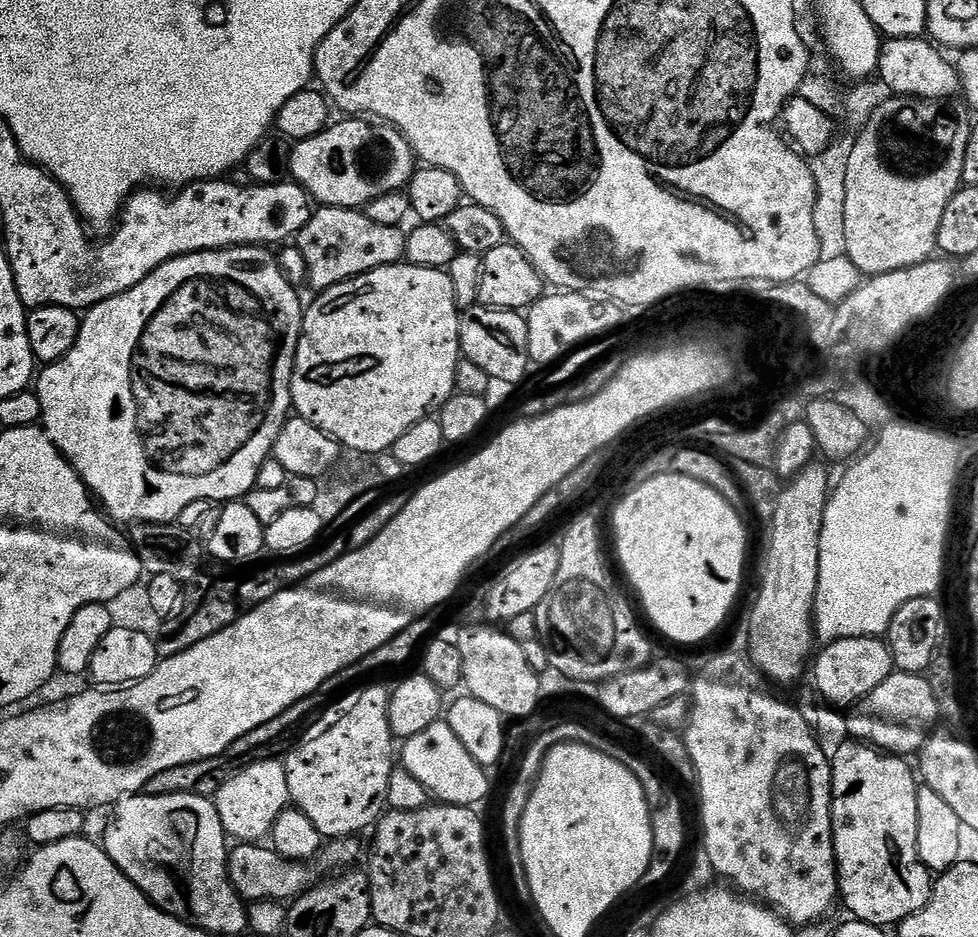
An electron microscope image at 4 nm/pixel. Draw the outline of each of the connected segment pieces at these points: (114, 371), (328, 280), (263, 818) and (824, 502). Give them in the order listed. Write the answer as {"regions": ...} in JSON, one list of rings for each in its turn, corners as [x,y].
{"regions":[[[[246,244],[242,248],[219,248],[218,250],[210,250],[209,252],[191,252],[185,256],[174,258],[162,266],[158,266],[158,270],[154,270],[146,278],[142,278],[142,282],[138,282],[138,286],[134,286],[130,290],[126,290],[122,294],[118,294],[106,302],[96,304],[93,308],[87,309],[86,315],[80,322],[80,333],[71,350],[60,360],[56,360],[54,363],[47,365],[47,367],[43,369],[44,373],[42,373],[43,371],[39,373],[38,379],[34,384],[34,391],[36,396],[40,399],[40,405],[42,406],[40,418],[44,431],[48,433],[48,436],[54,442],[54,446],[58,446],[58,450],[61,454],[70,461],[73,470],[80,475],[82,482],[87,486],[93,497],[95,497],[99,503],[100,500],[104,503],[105,509],[103,508],[103,511],[107,513],[117,525],[170,524],[179,521],[181,519],[179,516],[182,515],[191,504],[196,504],[199,500],[236,502],[247,496],[248,493],[256,487],[258,470],[262,466],[262,462],[266,462],[273,455],[276,443],[278,442],[278,434],[282,430],[282,426],[285,422],[290,419],[290,413],[293,411],[292,371],[294,370],[296,351],[298,350],[298,342],[300,341],[300,331],[304,325],[304,314],[306,311],[305,305],[303,303],[300,305],[300,296],[296,293],[299,291],[297,291],[294,285],[282,274],[279,259],[277,259],[275,255],[271,256],[268,252],[271,251],[269,251],[267,247]]],[[[319,207],[296,235],[296,247],[307,266],[307,283],[316,292],[352,280],[383,265],[399,263],[404,257],[407,235],[398,226],[381,226],[370,221],[363,211],[351,208]]],[[[267,760],[252,764],[235,773],[214,795],[214,803],[218,810],[218,818],[222,820],[225,833],[236,842],[260,842],[271,833],[278,814],[289,807],[288,787],[286,786],[286,770],[280,760]]],[[[819,463],[807,464],[793,480],[783,485],[774,518],[770,521],[772,537],[768,540],[760,593],[752,608],[752,621],[748,624],[746,652],[750,663],[773,685],[794,683],[803,674],[808,655],[809,660],[813,655],[820,535],[830,495],[828,472],[823,468],[825,465]]]]}

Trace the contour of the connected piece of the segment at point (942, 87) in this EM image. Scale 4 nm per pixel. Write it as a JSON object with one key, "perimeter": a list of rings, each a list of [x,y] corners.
{"perimeter":[[[889,37],[881,43],[879,52],[879,66],[877,77],[880,76],[883,84],[891,95],[908,96],[922,100],[953,99],[960,91],[960,80],[957,67],[942,56],[944,55],[931,41],[923,37],[914,39],[894,39]]]}

